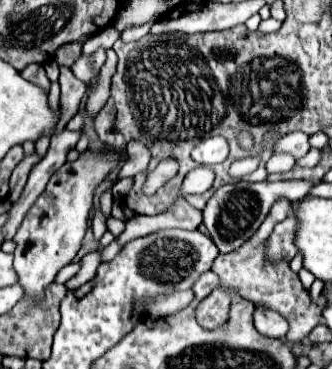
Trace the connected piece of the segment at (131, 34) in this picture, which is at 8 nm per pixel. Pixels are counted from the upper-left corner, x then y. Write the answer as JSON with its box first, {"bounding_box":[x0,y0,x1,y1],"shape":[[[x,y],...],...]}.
{"bounding_box":[121,17,157,41],"shape":[[[157,17],[153,19],[153,21],[149,21],[147,25],[141,25],[141,27],[129,27],[129,29],[125,29],[123,33],[121,33],[121,39],[123,41],[137,41],[137,39],[141,39],[143,35],[147,35],[149,33],[149,29],[151,29],[151,25],[157,21]]]}

